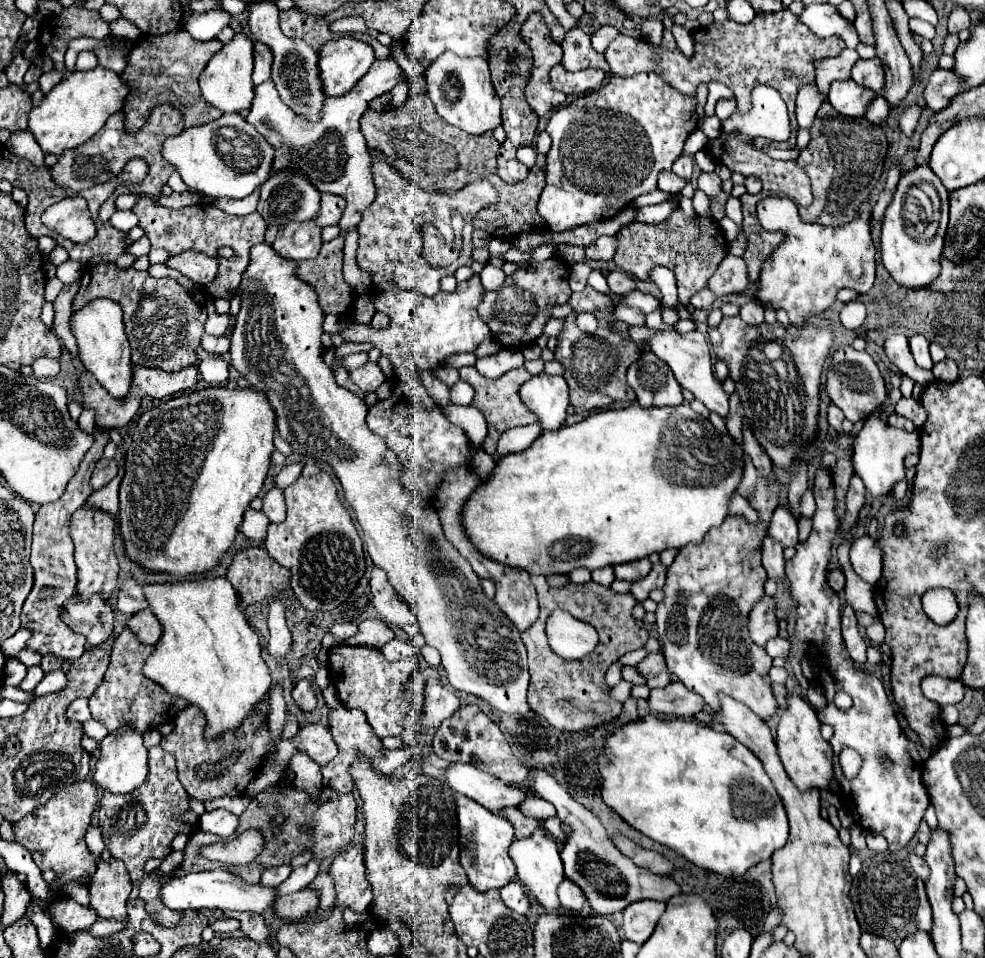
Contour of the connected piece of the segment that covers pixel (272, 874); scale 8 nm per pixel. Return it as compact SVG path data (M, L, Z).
M278 866L278 868L268 868L262 872L262 880L260 886L278 886L280 882L284 882L288 878L288 874L292 872L292 868L286 866Z

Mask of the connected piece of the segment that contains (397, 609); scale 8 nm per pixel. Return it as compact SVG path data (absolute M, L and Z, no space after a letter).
M380 568L372 570L370 590L374 596L374 608L386 624L408 626L408 624L416 622L412 610L408 608L408 604L404 600L400 600L400 594L390 586L386 574Z

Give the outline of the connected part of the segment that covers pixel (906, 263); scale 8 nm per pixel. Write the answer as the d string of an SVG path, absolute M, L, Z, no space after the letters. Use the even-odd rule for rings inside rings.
M916 166L908 172L902 174L898 188L892 196L892 202L886 208L884 214L884 222L882 222L882 262L886 266L886 270L890 272L890 276L908 288L926 288L938 274L940 274L940 252L944 246L944 234L946 234L946 226L948 226L948 190L944 188L944 184L940 182L940 200L942 200L942 218L940 224L936 228L936 234L928 240L920 240L920 234L916 224L922 220L928 220L928 216L924 216L924 208L922 204L912 196L912 188L918 186L920 182L932 182L930 178L938 178L930 166Z

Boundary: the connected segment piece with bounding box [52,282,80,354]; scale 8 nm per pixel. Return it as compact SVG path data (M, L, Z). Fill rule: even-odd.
M78 282L70 284L70 286L64 286L60 290L60 294L56 296L56 300L52 302L54 304L54 326L52 330L62 338L64 346L72 352L72 354L78 354L78 348L76 348L76 340L68 328L68 316L72 314L72 300L78 292Z

